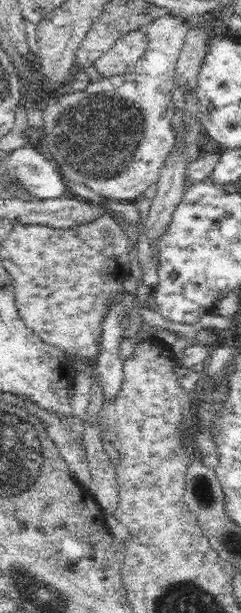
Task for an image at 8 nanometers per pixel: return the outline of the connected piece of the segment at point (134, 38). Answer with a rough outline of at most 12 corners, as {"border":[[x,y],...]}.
{"border":[[130,31],[94,66],[104,78],[131,74],[146,52],[146,31]]}

